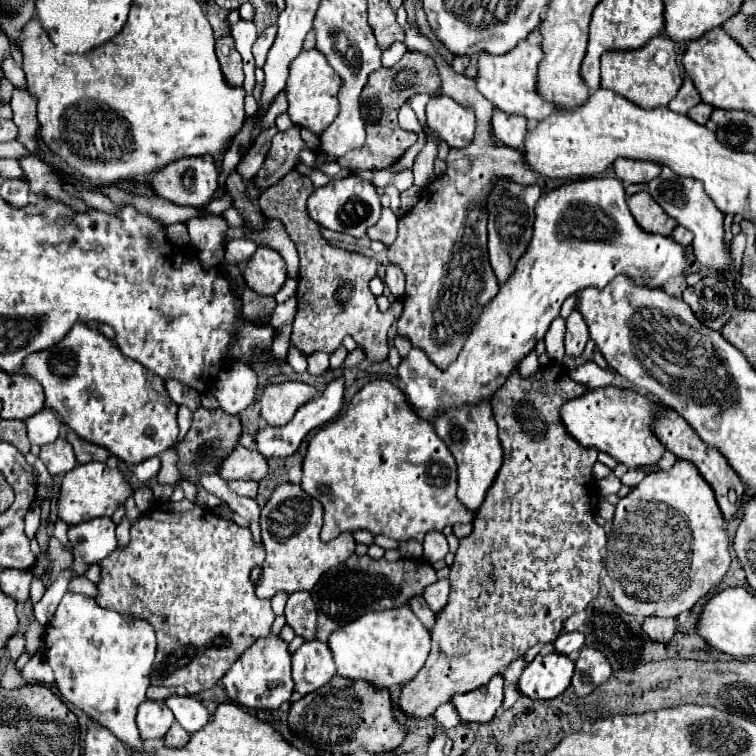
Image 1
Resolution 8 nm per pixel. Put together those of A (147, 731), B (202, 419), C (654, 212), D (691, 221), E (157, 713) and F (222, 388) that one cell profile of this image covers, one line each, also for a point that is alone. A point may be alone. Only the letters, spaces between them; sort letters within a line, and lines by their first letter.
A E
B
C
D
F

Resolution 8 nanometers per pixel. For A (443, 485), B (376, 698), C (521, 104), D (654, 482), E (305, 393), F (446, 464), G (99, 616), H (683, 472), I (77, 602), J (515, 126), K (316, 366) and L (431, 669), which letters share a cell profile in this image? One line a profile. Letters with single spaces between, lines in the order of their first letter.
A F
B
C
D H
E
G I
J
K
L

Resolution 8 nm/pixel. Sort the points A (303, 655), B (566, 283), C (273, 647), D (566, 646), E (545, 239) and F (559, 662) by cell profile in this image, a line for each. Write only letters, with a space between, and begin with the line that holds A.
A
B E
C
D
F

